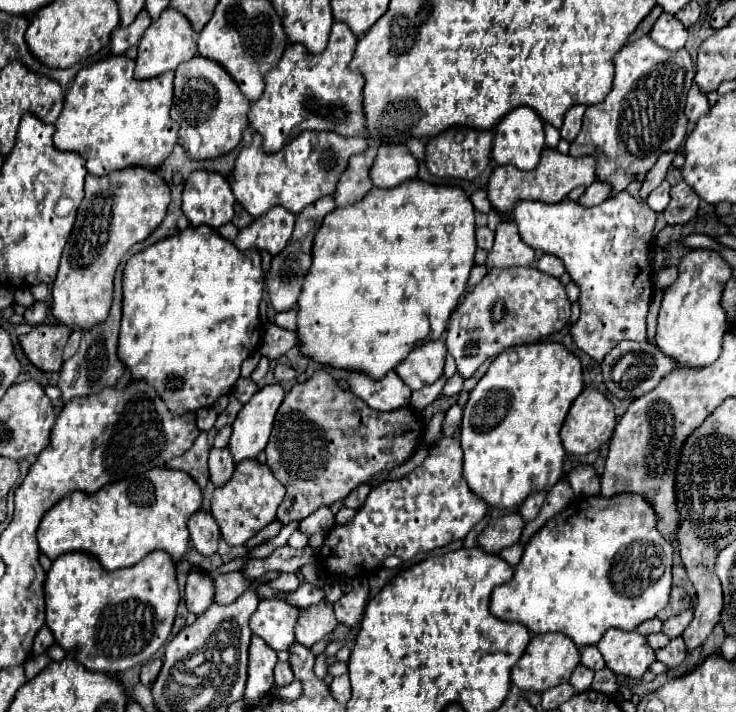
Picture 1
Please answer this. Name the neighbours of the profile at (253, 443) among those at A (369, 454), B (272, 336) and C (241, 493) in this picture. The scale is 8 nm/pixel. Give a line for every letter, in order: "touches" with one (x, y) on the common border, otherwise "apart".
A: touches (274, 420)
B: apart
C: touches (245, 459)

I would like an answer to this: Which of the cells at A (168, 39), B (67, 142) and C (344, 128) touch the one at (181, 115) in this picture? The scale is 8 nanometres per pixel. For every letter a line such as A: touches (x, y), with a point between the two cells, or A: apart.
A: touches (186, 61)
B: touches (170, 108)
C: touches (247, 115)

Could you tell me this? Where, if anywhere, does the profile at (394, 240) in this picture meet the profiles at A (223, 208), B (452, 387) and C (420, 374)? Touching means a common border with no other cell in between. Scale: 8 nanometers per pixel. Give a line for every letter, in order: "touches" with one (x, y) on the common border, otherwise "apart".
A: apart
B: apart
C: touches (415, 347)

